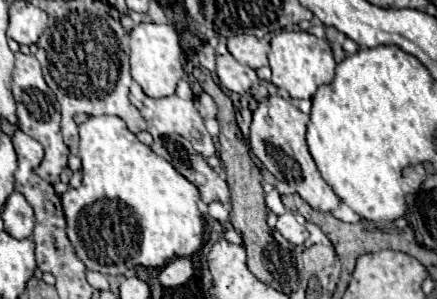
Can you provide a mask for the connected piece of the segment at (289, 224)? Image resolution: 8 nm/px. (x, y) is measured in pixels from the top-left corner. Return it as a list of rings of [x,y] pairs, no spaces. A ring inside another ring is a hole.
[[[286,212],[278,218],[278,224],[276,224],[276,230],[294,246],[300,246],[306,242],[308,238],[308,230],[296,220],[296,216],[292,212]]]

